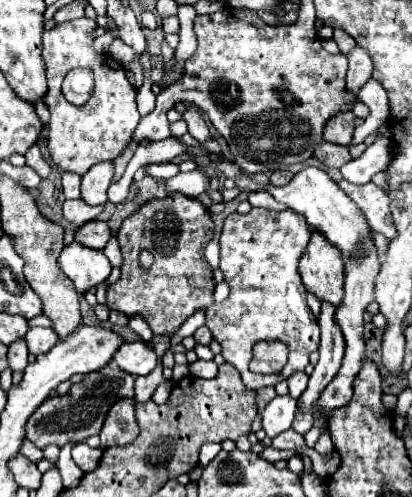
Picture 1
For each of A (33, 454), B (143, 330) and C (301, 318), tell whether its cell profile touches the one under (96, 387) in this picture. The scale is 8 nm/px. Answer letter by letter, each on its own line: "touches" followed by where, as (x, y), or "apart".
A: touches (34, 444)
B: apart
C: apart

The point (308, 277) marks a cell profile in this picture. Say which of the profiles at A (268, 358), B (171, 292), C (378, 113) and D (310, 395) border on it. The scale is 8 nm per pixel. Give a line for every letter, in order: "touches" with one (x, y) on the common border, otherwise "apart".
A: apart
B: apart
C: apart
D: touches (328, 303)

